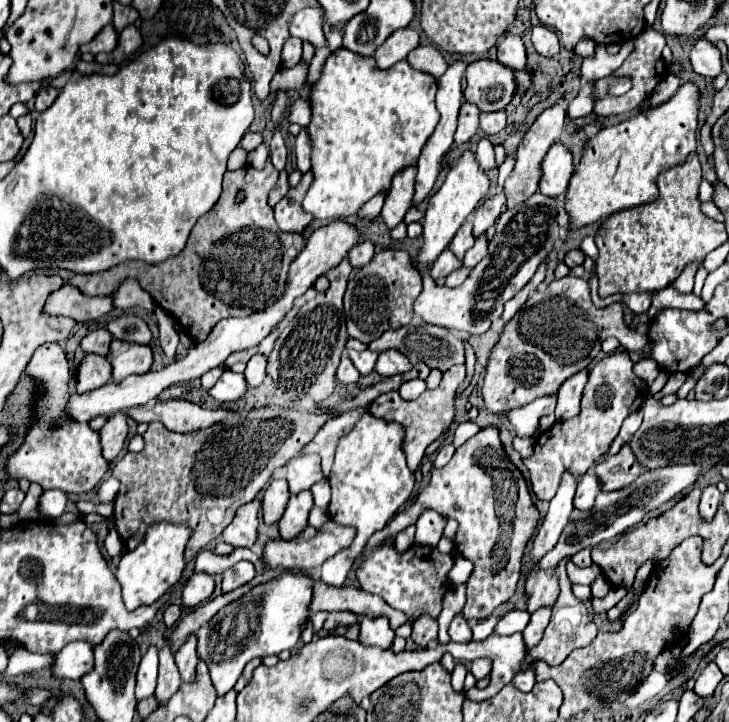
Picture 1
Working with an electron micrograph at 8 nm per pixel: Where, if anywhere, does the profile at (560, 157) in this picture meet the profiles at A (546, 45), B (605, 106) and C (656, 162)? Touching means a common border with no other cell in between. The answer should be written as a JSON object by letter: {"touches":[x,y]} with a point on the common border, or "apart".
{"A":"apart","B":"apart","C":{"touches":[568,179]}}

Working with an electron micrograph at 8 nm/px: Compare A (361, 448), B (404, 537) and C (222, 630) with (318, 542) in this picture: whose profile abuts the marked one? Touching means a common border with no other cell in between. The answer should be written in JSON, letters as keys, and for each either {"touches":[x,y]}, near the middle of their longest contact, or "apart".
{"A":{"touches":[342,549]},"B":"apart","C":{"touches":[299,569]}}

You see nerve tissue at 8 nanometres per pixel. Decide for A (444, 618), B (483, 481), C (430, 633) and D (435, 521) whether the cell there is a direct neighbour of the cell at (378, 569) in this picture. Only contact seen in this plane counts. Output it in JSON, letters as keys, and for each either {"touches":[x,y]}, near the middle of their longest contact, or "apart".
{"A":{"touches":[442,602]},"B":{"touches":[378,545]},"C":{"touches":[427,617]},"D":{"touches":[425,545]}}

